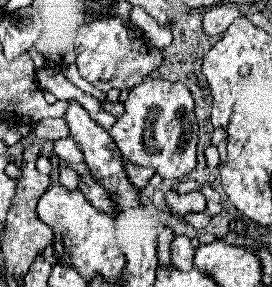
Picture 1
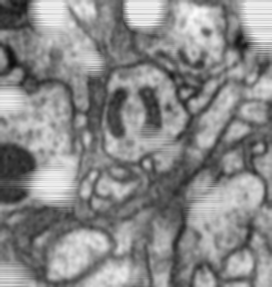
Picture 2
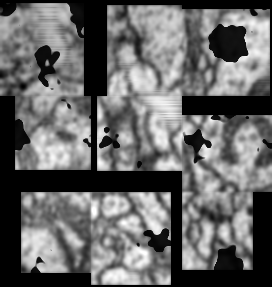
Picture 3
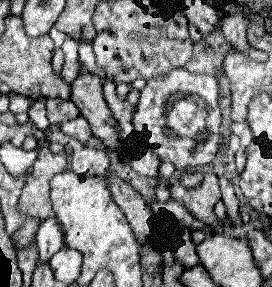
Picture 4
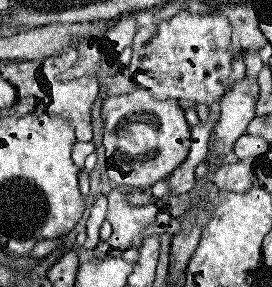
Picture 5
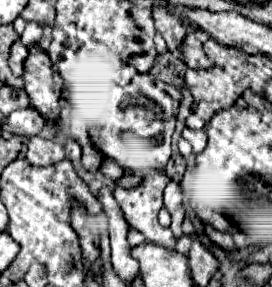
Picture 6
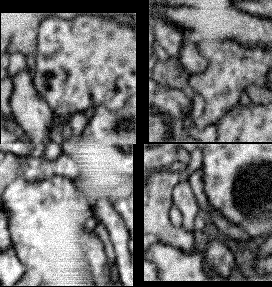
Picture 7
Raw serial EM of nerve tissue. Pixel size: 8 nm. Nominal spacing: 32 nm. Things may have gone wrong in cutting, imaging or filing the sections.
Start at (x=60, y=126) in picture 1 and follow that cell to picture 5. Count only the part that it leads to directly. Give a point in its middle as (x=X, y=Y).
(x=267, y=126)

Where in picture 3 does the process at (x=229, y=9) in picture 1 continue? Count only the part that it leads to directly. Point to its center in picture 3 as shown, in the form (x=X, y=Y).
(x=44, y=103)

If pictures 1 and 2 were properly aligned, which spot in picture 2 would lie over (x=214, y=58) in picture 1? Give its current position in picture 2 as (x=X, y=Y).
(x=86, y=43)

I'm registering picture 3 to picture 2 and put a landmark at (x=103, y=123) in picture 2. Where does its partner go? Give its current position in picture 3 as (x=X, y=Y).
(x=184, y=48)

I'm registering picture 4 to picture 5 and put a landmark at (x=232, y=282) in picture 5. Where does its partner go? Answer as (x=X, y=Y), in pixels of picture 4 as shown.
(x=94, y=264)

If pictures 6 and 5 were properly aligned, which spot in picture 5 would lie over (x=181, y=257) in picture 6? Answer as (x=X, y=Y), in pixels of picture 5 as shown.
(x=85, y=269)

